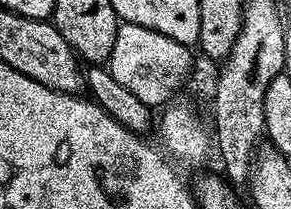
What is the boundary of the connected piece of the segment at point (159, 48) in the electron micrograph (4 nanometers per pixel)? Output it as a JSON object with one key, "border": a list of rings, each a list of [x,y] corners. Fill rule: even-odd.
{"border":[[[122,22],[116,31],[115,46],[107,62],[112,77],[144,105],[152,109],[167,105],[175,93],[186,83],[193,67],[192,50],[175,39],[159,34],[139,24]]]}

